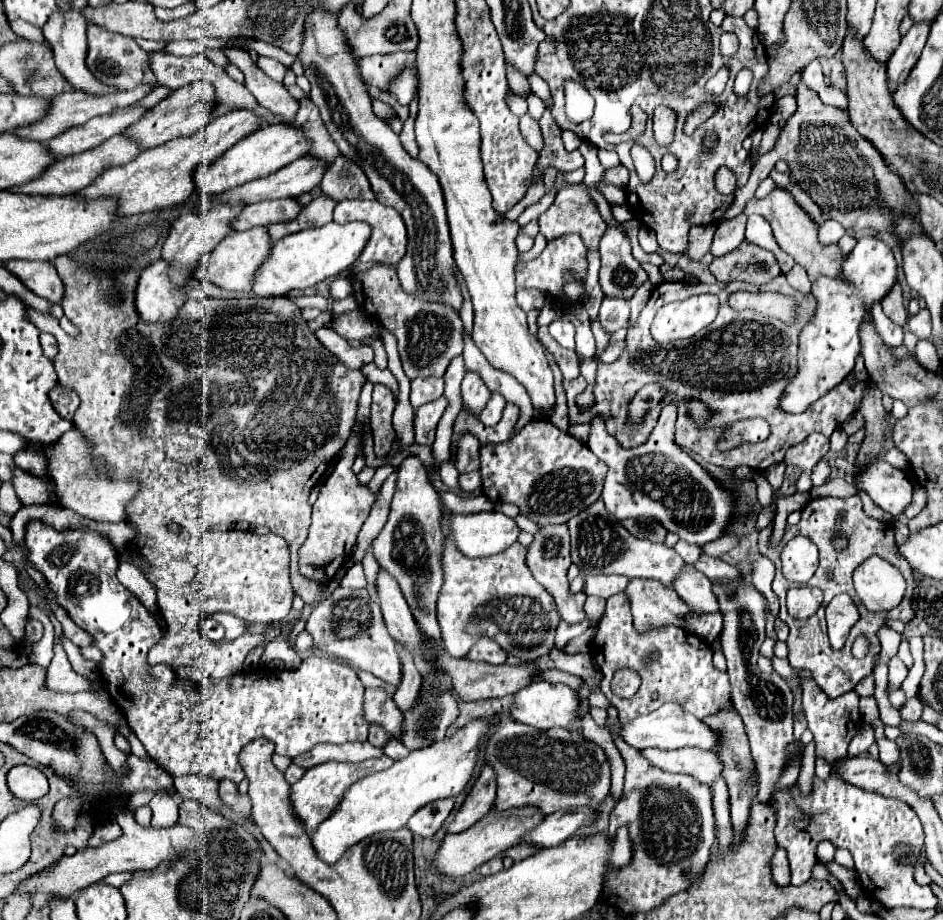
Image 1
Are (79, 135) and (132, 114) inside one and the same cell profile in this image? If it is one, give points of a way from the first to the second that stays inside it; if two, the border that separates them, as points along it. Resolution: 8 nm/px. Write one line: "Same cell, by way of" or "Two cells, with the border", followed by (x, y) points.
Same cell, by way of (105, 124)

